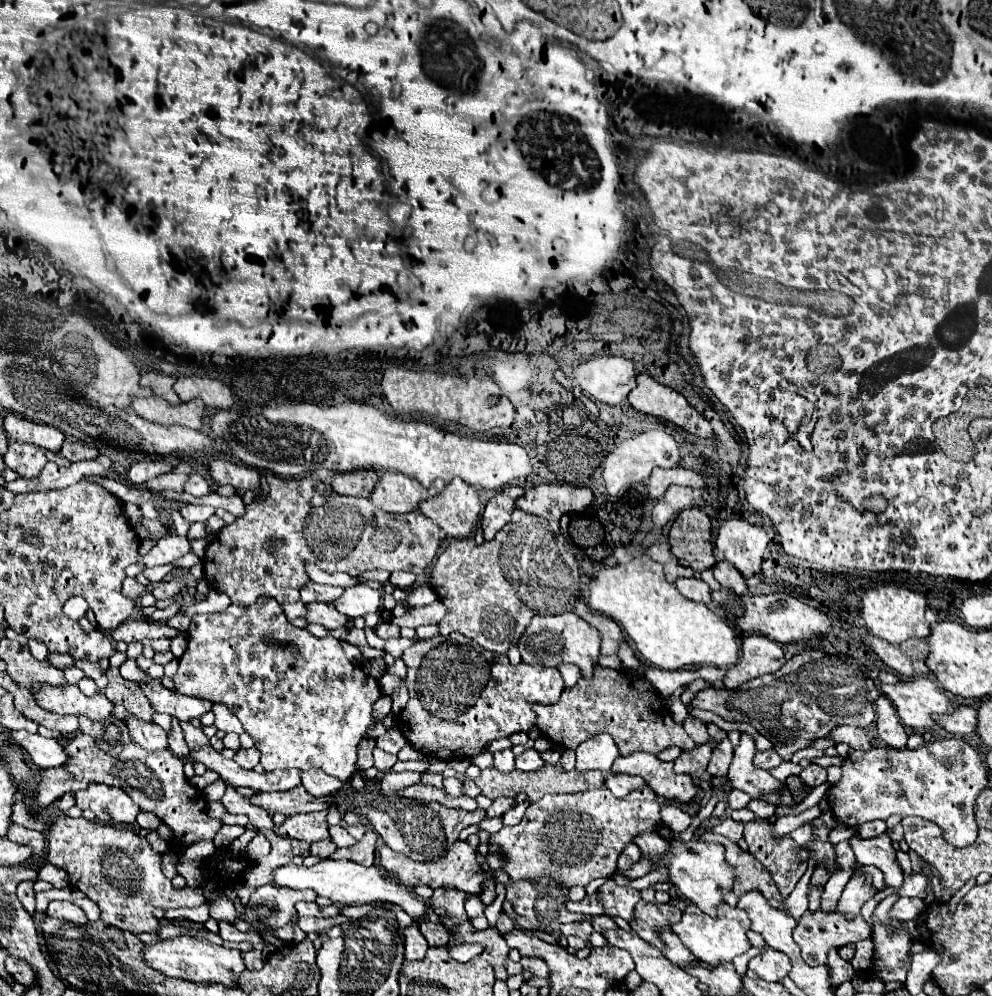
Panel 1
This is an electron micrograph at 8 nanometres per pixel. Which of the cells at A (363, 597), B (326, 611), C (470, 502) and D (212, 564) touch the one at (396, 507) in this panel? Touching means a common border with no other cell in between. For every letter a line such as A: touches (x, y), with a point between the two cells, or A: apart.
A: apart
B: apart
C: touches (431, 496)
D: touches (389, 512)

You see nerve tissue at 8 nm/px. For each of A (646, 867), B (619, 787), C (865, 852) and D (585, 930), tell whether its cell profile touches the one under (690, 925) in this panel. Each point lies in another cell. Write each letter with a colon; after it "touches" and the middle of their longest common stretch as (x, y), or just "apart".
A: apart
B: apart
C: apart
D: apart

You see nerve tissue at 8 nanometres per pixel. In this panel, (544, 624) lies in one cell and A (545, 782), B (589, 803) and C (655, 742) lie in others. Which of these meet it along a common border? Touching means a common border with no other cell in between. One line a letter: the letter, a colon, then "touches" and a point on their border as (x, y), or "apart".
A: apart
B: apart
C: touches (593, 674)

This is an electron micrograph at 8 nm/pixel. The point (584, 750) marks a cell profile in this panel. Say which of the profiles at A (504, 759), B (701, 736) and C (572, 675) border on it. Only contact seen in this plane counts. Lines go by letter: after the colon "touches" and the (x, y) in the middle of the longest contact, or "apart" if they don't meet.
A: apart
B: apart
C: apart

